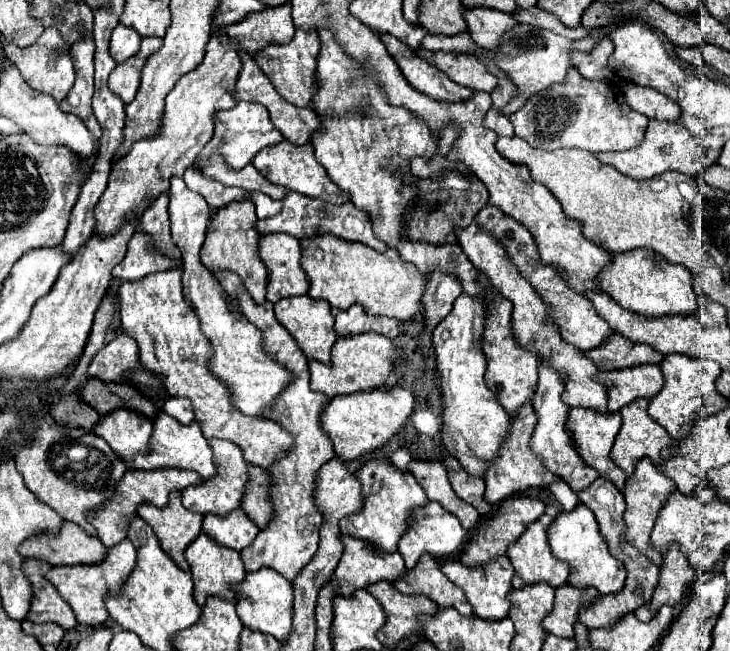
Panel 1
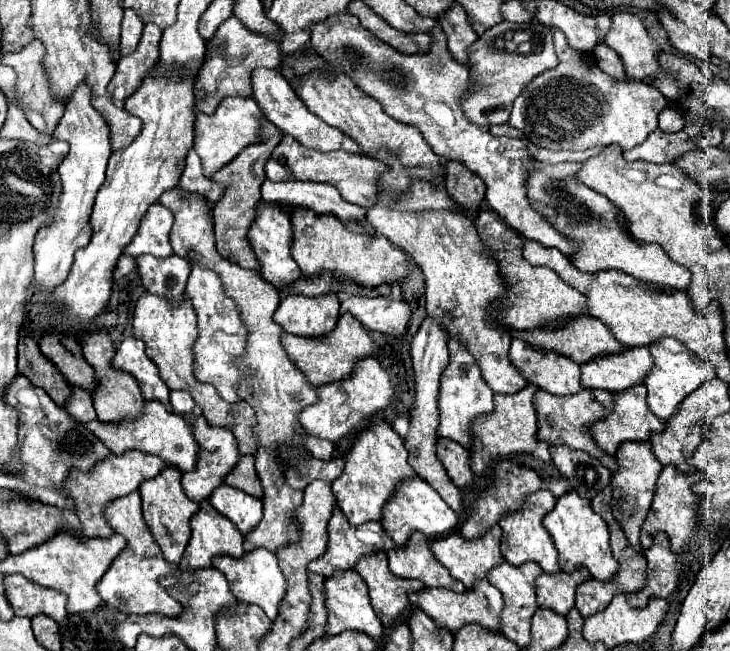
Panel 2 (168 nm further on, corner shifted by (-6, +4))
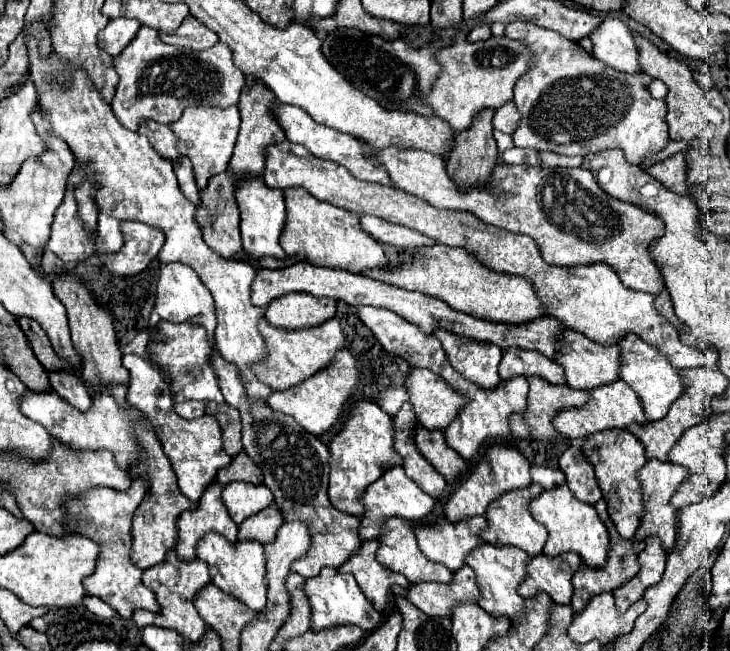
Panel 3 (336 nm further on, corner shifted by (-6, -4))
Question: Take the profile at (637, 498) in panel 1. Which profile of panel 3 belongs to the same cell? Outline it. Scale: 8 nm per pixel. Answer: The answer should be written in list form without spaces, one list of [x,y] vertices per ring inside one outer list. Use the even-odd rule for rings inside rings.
[[[602,431],[600,435],[592,435],[592,439],[584,439],[584,453],[596,469],[596,479],[600,483],[604,501],[608,505],[608,513],[616,525],[616,531],[624,539],[632,539],[636,527],[642,517],[642,489],[636,471],[646,463],[642,443],[630,431]]]

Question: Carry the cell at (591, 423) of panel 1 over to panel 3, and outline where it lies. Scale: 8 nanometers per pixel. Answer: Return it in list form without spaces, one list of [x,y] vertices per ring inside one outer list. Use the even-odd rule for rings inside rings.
[[[528,377],[528,421],[526,421],[526,411],[524,415],[512,415],[512,435],[518,439],[560,439],[560,435],[556,433],[554,425],[552,425],[552,417],[566,407],[582,407],[588,401],[588,393],[586,391],[576,391],[568,385],[564,387],[554,387],[552,383],[544,383],[544,379],[536,379],[536,377]]]

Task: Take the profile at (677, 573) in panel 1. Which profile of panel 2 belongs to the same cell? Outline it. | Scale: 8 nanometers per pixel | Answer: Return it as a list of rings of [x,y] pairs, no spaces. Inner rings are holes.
[[[664,533],[654,535],[654,545],[644,553],[648,559],[648,583],[642,591],[626,595],[630,605],[642,609],[652,597],[668,597],[678,587],[678,557],[670,551],[670,541]]]

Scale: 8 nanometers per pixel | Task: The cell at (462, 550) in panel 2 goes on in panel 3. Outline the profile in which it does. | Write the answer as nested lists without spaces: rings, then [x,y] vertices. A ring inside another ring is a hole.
[[[476,515],[460,523],[448,523],[448,519],[438,519],[420,527],[414,525],[414,533],[420,551],[436,563],[444,563],[450,571],[458,571],[464,565],[466,555],[478,547],[480,531],[486,527],[486,519]]]

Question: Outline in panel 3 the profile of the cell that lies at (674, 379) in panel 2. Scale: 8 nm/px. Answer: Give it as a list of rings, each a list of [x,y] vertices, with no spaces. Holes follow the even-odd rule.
[[[624,335],[626,339],[618,343],[620,351],[624,351],[624,363],[622,363],[622,369],[620,369],[620,379],[624,379],[634,391],[636,395],[640,397],[640,403],[644,407],[644,413],[648,415],[648,421],[656,421],[656,419],[662,419],[672,401],[678,399],[684,391],[684,383],[678,375],[678,369],[670,365],[670,361],[654,347],[650,347],[648,343],[644,343],[638,335]]]

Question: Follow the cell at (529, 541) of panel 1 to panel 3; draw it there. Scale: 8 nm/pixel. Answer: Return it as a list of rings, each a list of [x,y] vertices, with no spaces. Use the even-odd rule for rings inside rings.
[[[532,483],[532,485],[516,489],[516,491],[506,491],[504,495],[500,495],[500,499],[492,501],[484,515],[488,519],[488,531],[482,531],[480,537],[492,545],[514,545],[514,547],[524,549],[528,555],[540,555],[548,533],[544,531],[544,527],[540,523],[534,521],[534,517],[530,515],[530,509],[528,509],[530,501],[536,495],[540,495],[540,491],[542,491],[542,487],[538,483]]]

